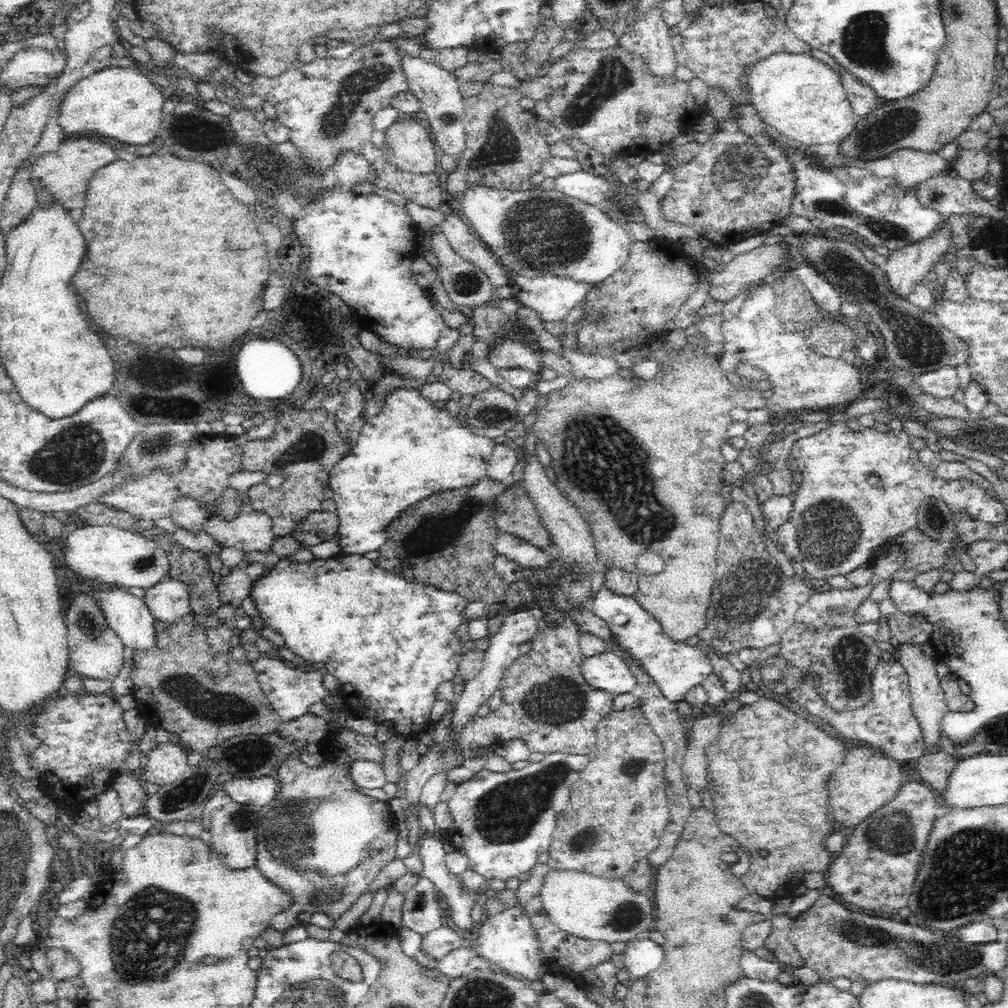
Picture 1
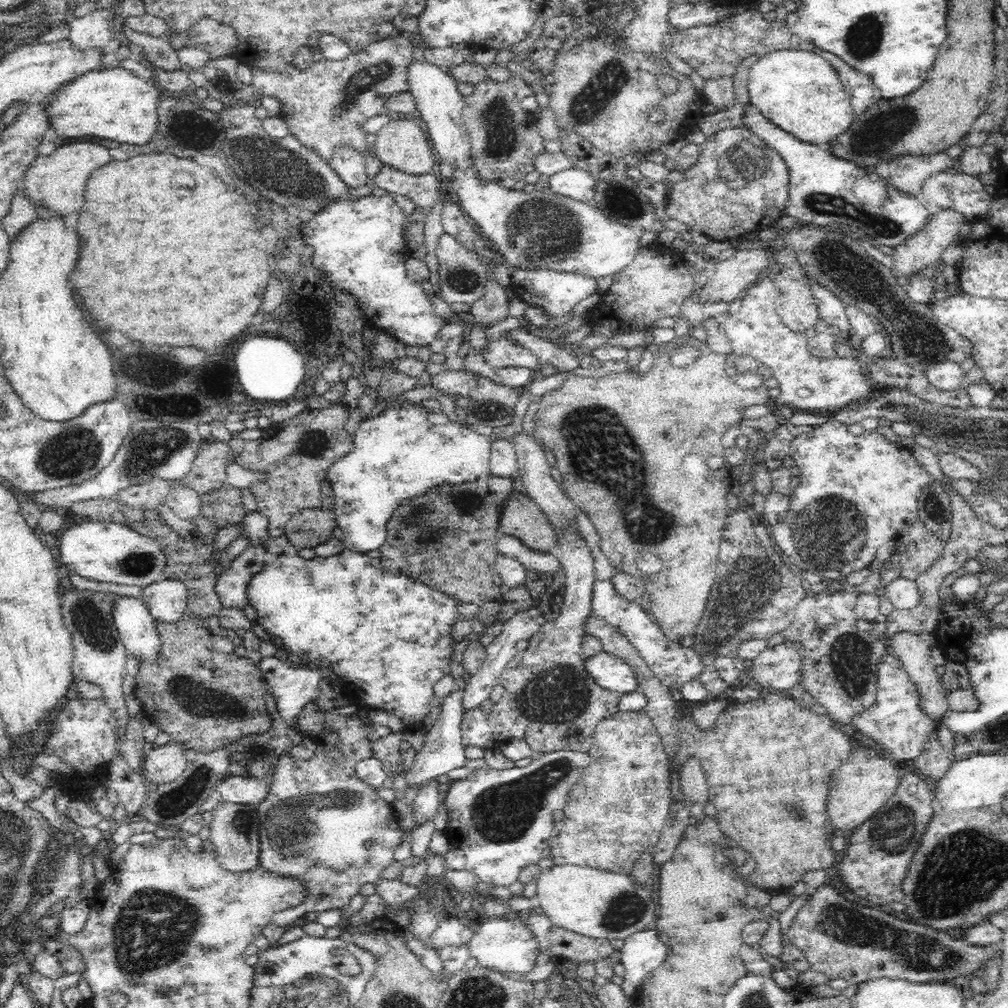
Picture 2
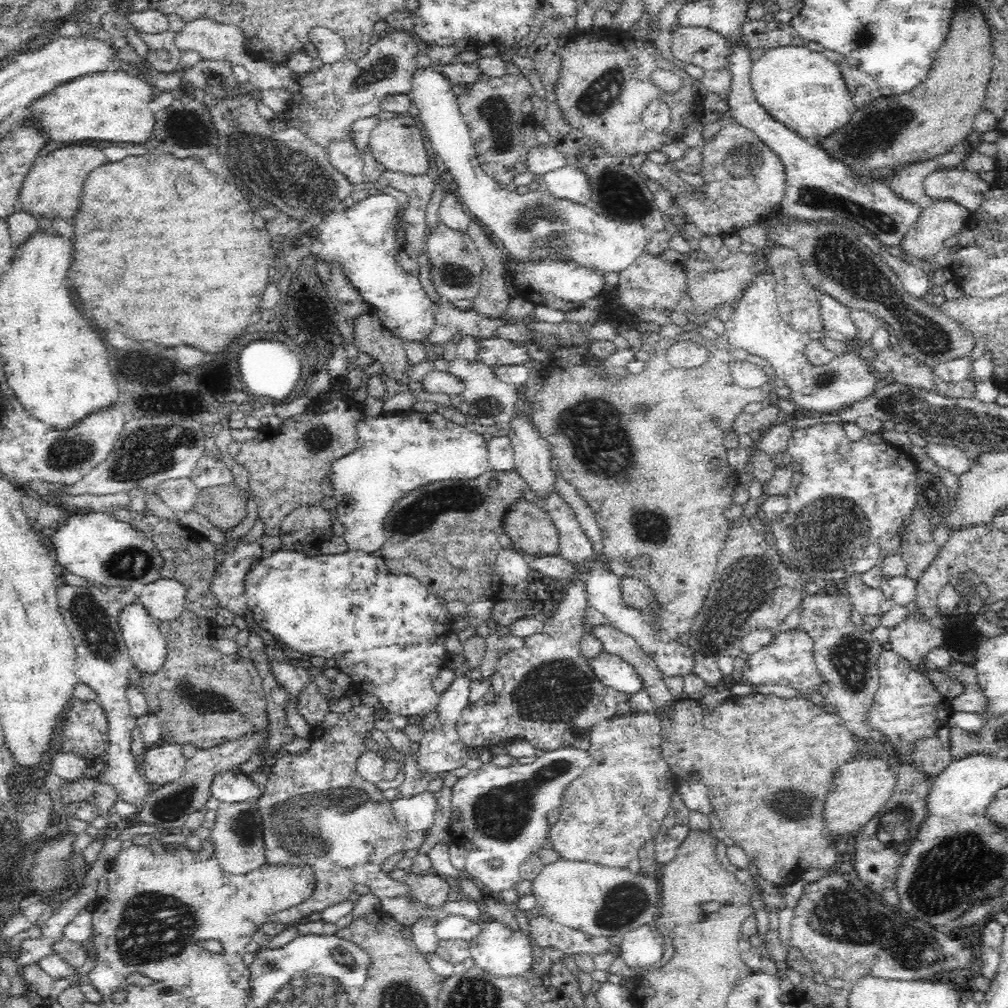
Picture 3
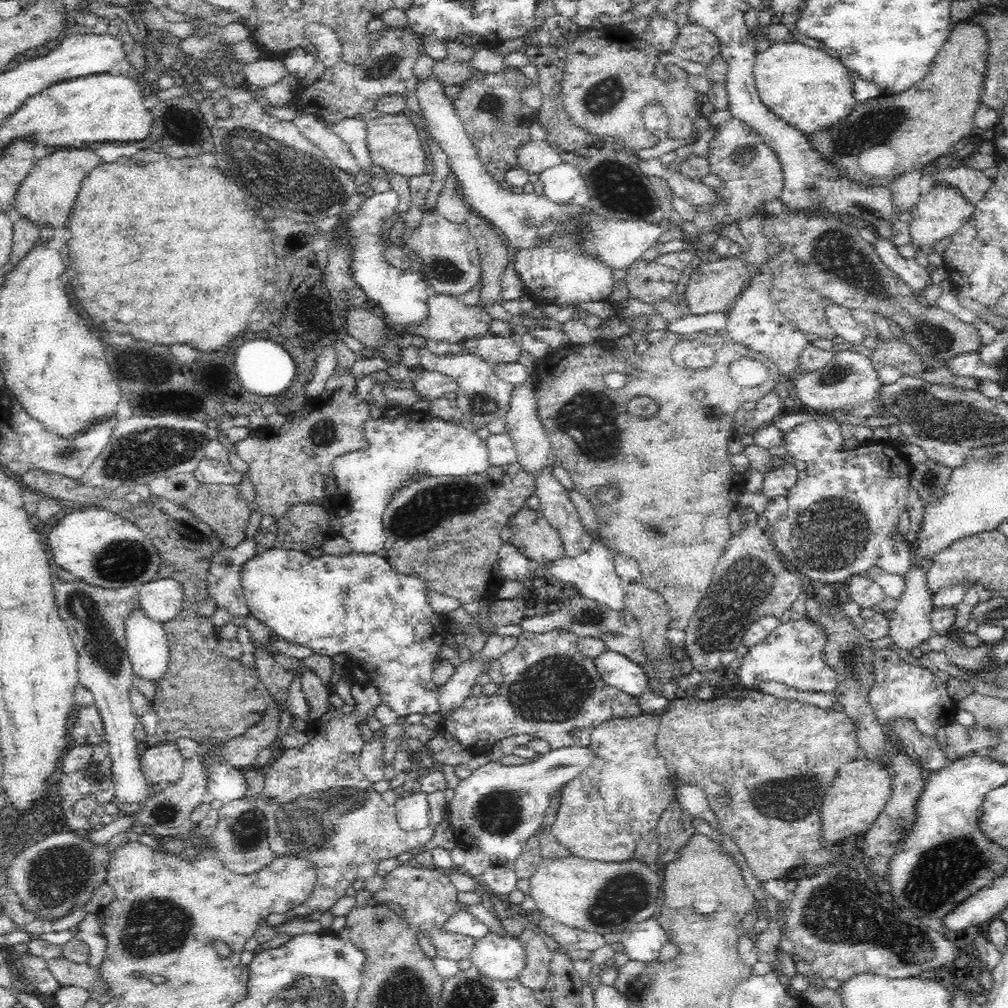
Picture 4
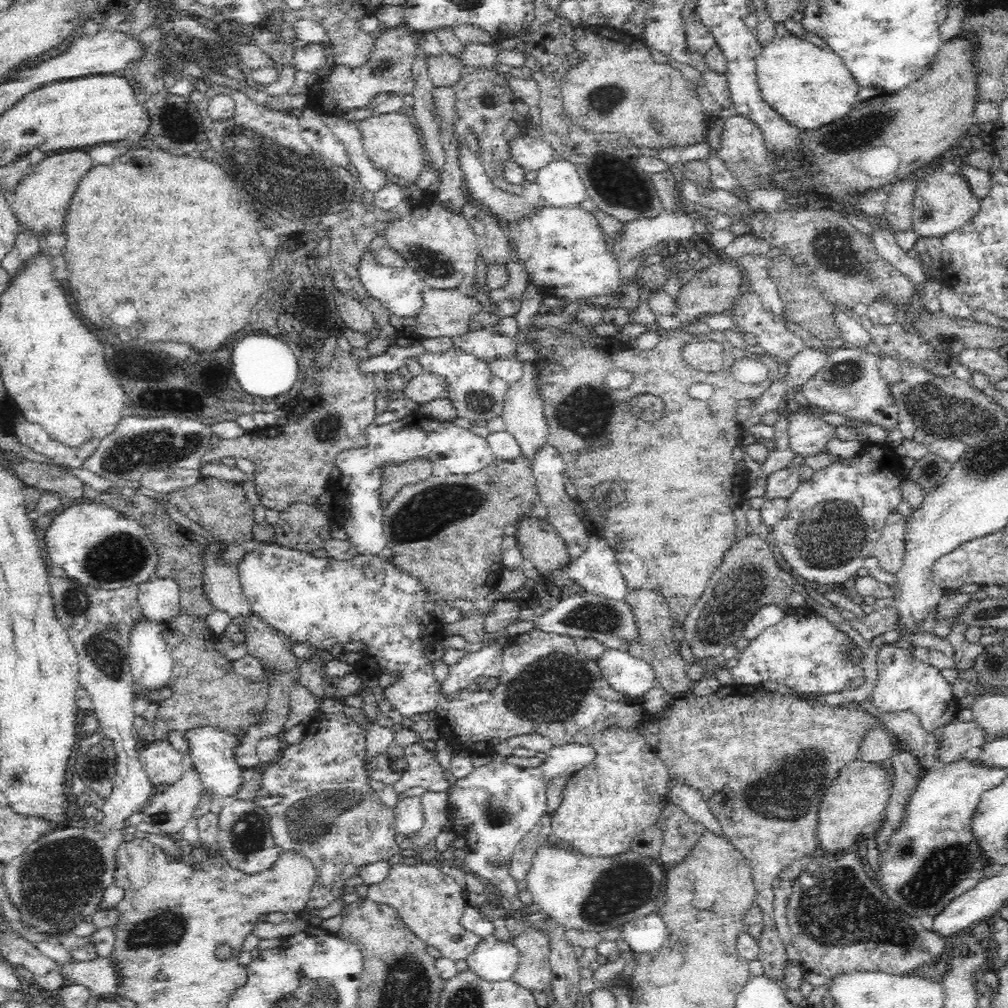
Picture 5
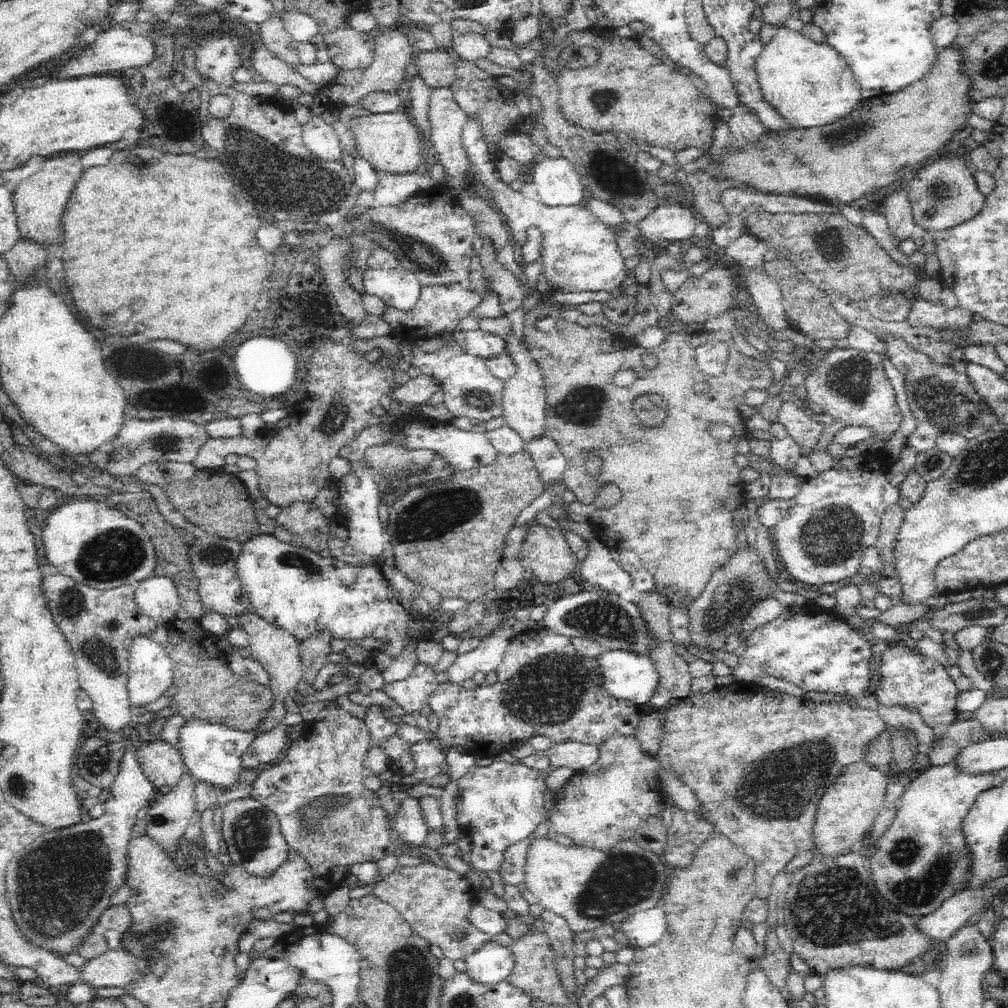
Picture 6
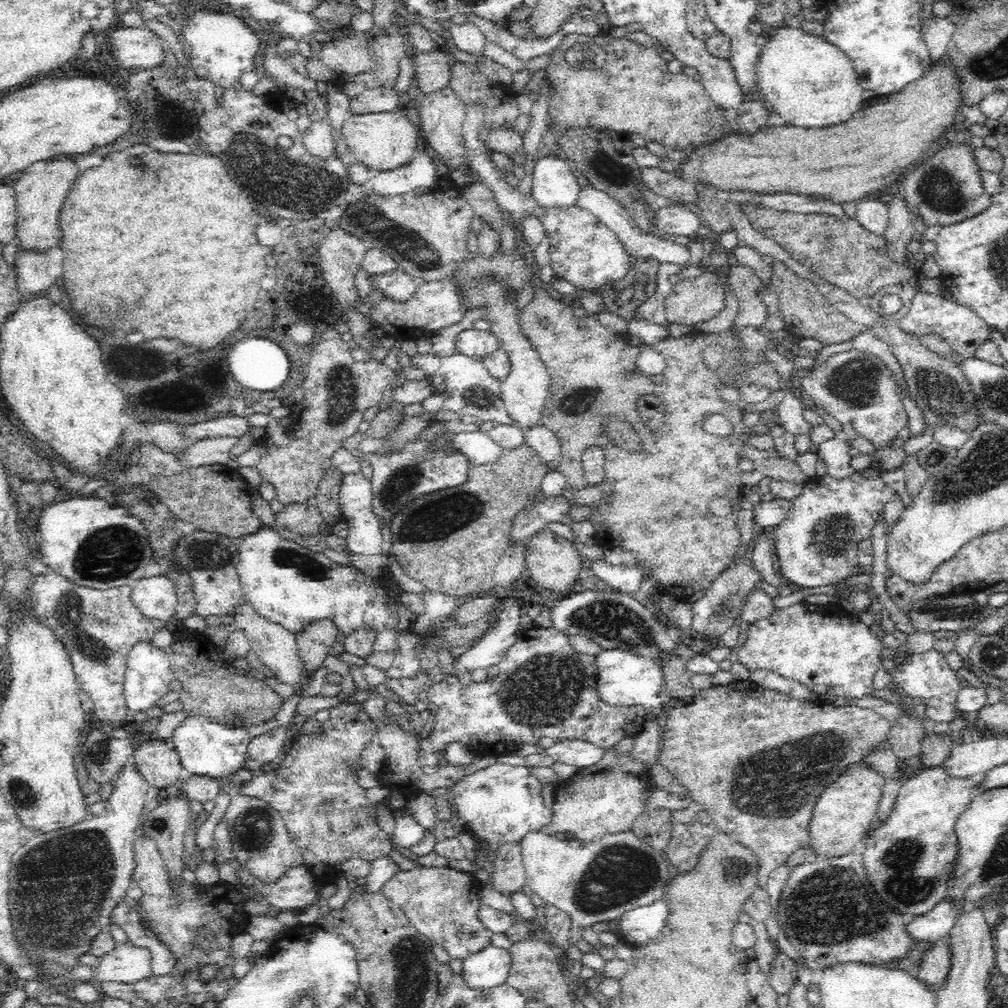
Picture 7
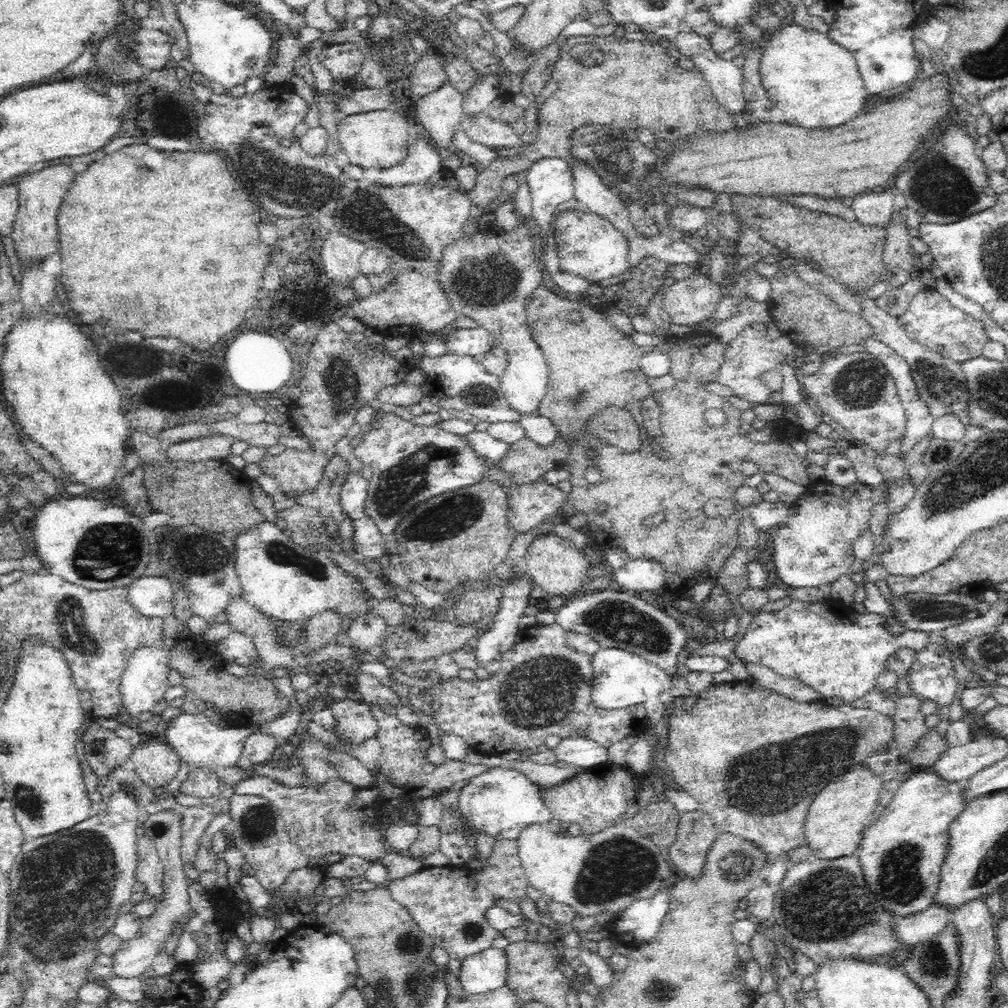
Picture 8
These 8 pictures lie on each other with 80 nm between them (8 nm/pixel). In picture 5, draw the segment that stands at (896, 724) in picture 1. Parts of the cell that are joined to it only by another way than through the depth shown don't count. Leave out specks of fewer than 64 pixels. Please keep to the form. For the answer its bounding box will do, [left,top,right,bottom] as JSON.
[869,643,960,732]

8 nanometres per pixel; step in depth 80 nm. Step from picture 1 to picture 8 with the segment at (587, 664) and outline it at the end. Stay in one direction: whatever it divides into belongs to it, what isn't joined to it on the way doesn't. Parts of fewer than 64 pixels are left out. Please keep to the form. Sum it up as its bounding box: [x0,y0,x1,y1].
[591,648,669,726]

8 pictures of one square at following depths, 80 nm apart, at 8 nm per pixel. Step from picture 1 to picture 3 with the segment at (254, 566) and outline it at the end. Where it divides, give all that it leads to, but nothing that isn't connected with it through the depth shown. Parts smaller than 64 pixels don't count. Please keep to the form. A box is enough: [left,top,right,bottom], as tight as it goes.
[211,542,262,618]

